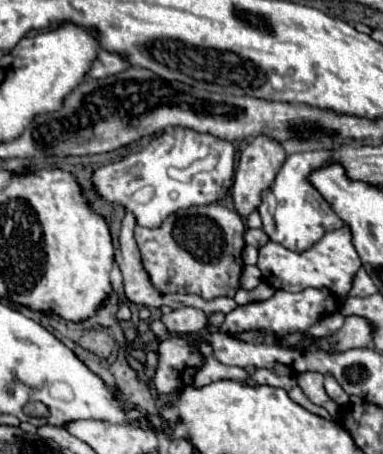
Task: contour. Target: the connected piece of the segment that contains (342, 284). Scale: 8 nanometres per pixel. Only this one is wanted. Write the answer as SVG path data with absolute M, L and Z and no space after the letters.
M347 225L327 233L319 243L303 253L293 253L279 243L267 243L259 249L257 267L263 273L263 281L279 291L303 291L307 287L327 287L335 295L347 295L357 269L361 267L361 259L357 259L357 251L351 243L351 231Z

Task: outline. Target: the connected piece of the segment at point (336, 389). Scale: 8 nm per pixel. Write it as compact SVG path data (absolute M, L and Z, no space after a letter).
M327 377L327 381L325 381L325 391L327 391L327 395L329 395L335 403L339 403L341 407L345 407L345 405L349 403L349 395L343 393L343 389L339 387L339 383L337 383L333 377Z

